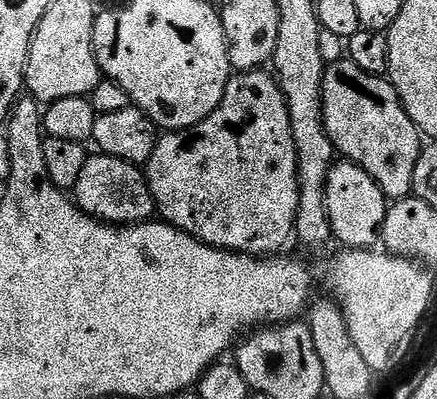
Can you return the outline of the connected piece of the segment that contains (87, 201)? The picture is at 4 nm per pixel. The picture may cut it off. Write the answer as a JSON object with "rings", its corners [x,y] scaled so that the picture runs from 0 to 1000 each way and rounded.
{"rings":[[[231,381],[201,391],[195,421],[176,446],[167,501],[185,531],[259,566],[314,564],[348,551],[359,534],[334,431],[286,398],[252,393]]]}

